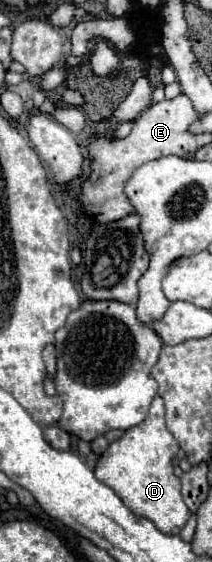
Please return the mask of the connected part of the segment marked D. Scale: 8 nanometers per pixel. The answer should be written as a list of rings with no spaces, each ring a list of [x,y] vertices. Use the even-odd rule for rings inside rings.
[[[155,397],[145,421],[127,429],[123,437],[113,441],[101,455],[95,465],[95,477],[111,487],[135,515],[153,521],[163,533],[177,535],[189,519],[189,509],[181,497],[181,483],[173,473],[173,457],[177,451],[179,445],[165,427],[163,399]]]

